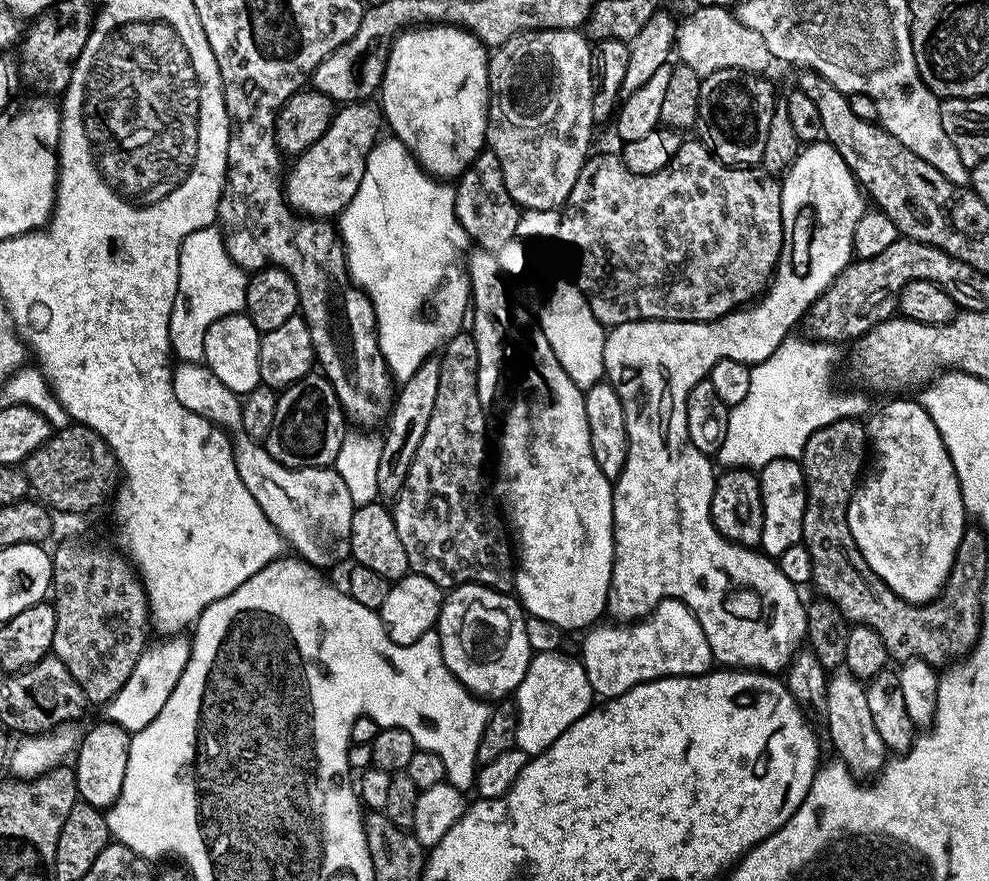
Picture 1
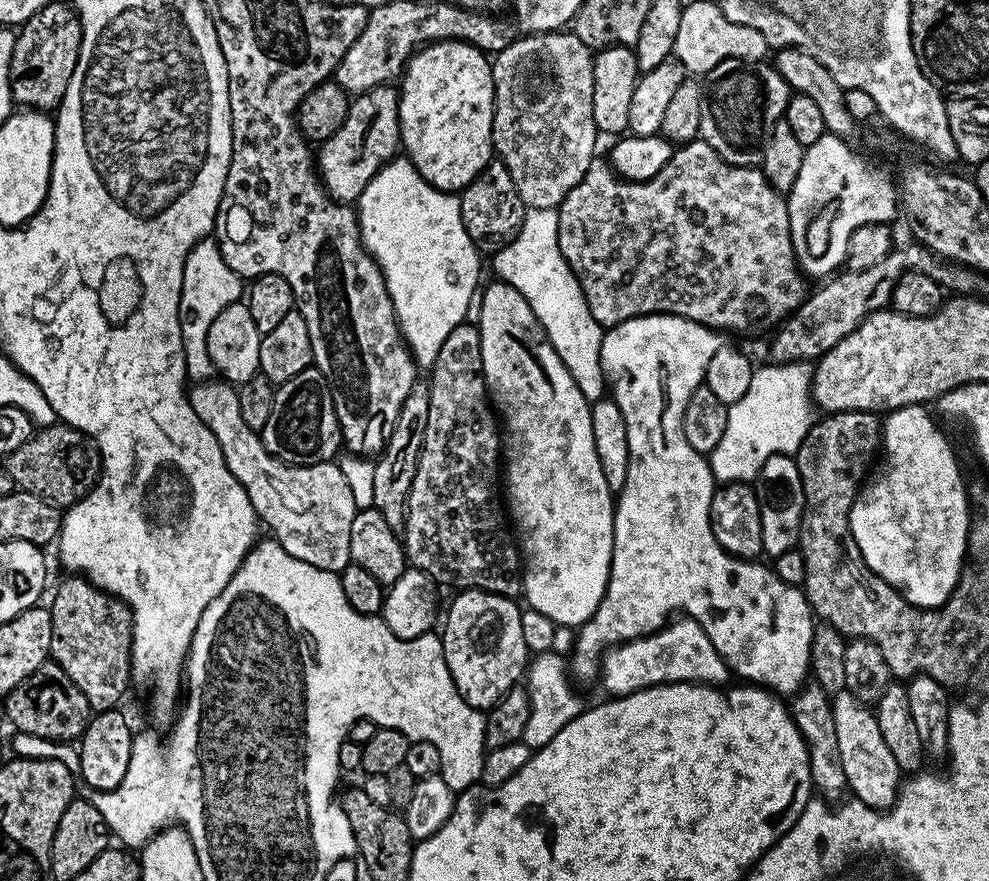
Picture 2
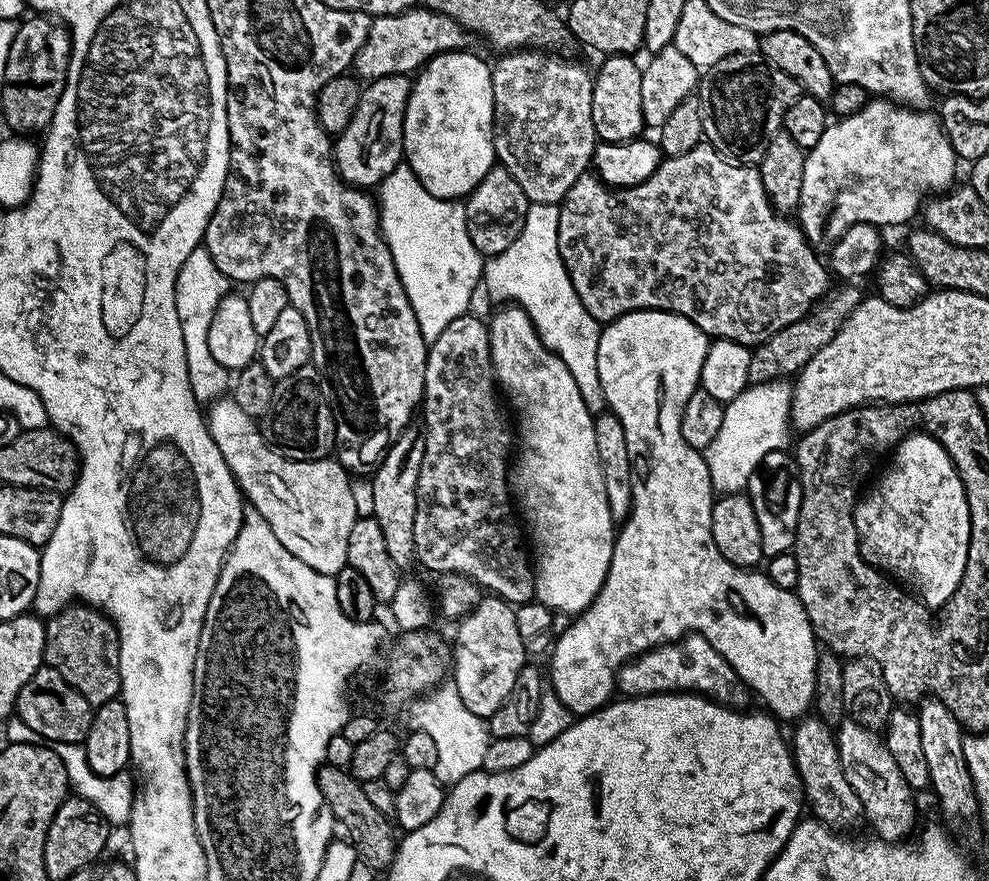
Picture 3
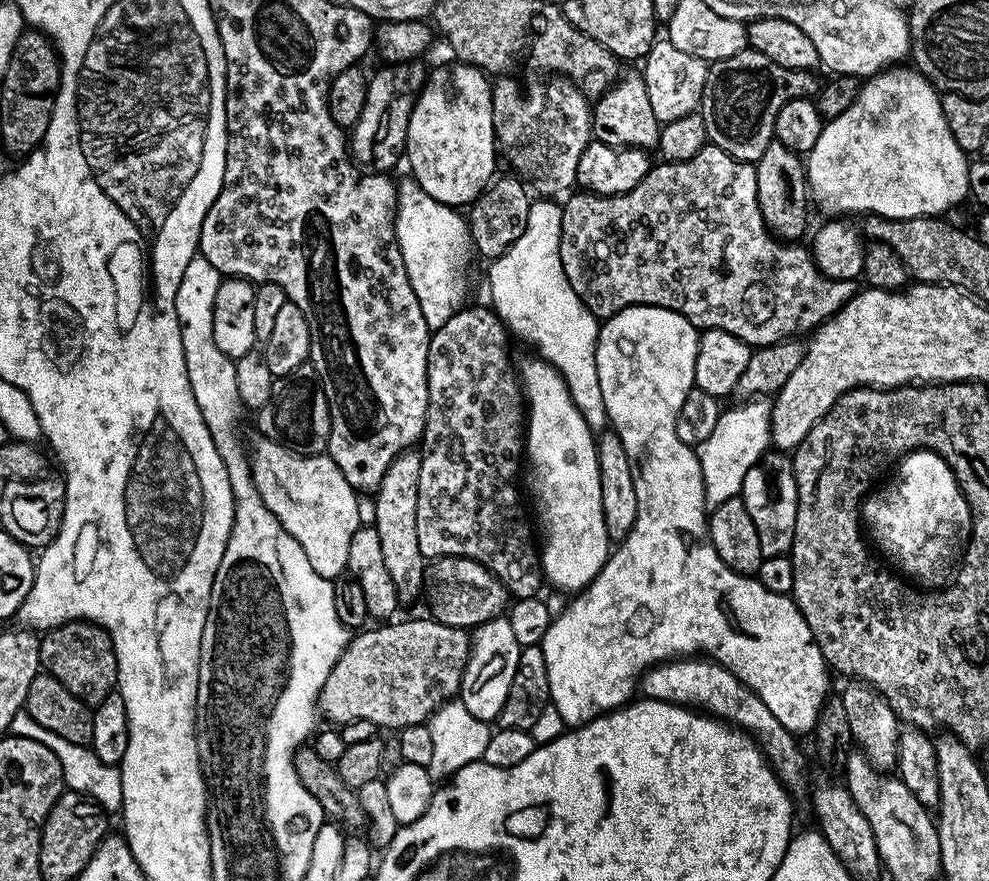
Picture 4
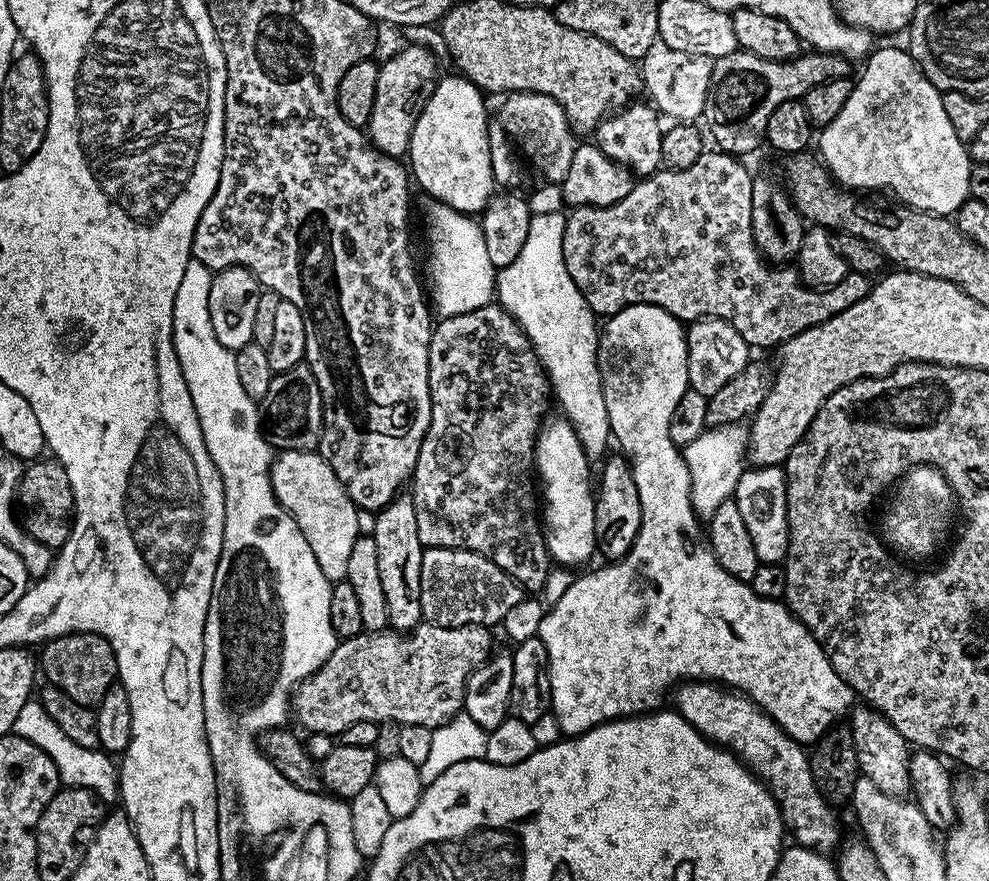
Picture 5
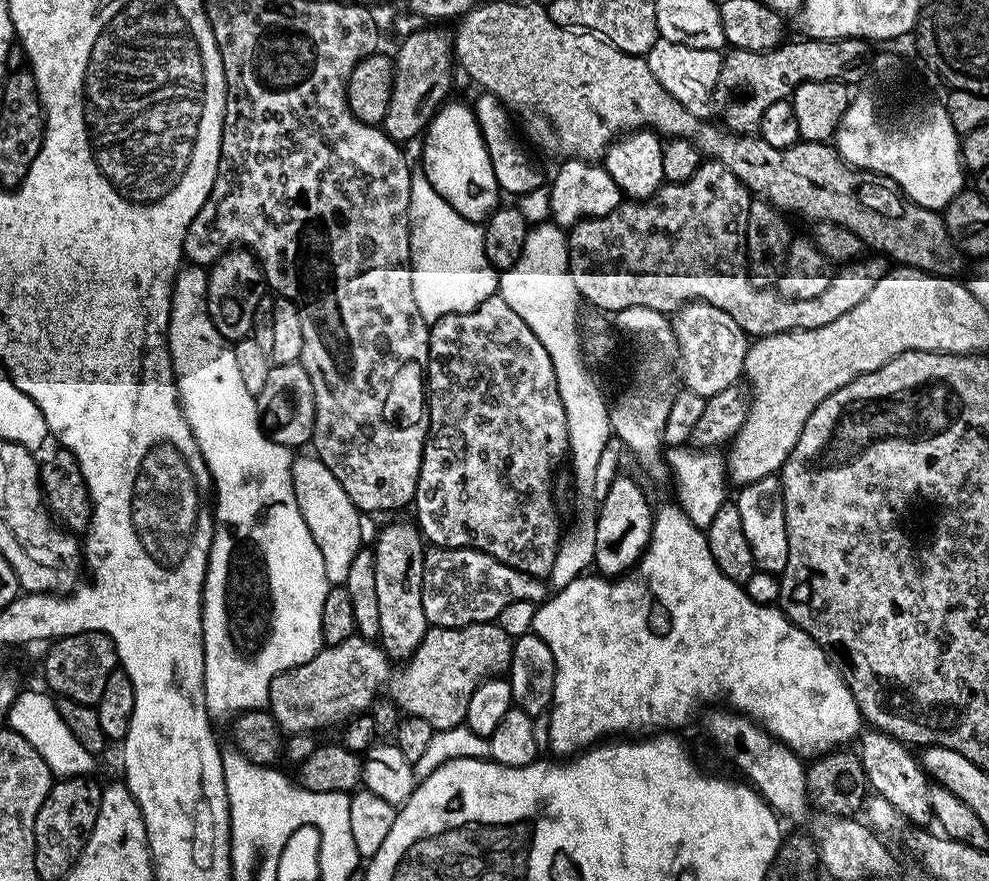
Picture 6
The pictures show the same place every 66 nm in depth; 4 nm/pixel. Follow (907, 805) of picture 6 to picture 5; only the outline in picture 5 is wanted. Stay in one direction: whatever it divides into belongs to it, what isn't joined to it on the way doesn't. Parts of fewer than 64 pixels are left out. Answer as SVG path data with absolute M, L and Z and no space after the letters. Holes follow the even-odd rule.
M863 702L851 709L846 726L854 738L854 754L858 758L861 777L874 782L874 786L886 794L907 797L912 787L908 769L912 752L908 740L894 730L891 722L877 708L870 708Z

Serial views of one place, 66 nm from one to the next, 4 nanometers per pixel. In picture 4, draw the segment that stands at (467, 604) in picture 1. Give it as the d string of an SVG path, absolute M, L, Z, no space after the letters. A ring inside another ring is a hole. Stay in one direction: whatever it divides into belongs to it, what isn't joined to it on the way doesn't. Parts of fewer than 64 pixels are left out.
M501 614L494 620L479 624L471 633L472 655L466 662L466 670L462 674L462 682L458 693L459 703L474 714L474 718L485 722L496 722L500 711L506 705L510 694L510 684L514 680L515 670L521 652L518 638L514 638L507 615Z

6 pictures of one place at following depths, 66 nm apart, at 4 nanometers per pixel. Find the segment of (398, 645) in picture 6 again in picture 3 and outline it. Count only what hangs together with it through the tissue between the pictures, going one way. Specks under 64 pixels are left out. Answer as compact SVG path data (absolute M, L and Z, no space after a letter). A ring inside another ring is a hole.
M409 426L397 436L395 442L385 452L383 462L376 465L370 476L374 494L371 519L376 520L378 526L382 526L386 550L389 551L390 558L396 567L401 570L413 567L416 555L414 550L414 514L416 513L418 474L423 457L424 432L419 427Z

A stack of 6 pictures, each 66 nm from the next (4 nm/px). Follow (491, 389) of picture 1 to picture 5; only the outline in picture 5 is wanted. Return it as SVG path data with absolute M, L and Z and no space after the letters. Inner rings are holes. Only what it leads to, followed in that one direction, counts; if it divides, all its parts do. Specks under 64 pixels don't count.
M565 418L549 419L541 427L536 438L536 458L534 472L538 484L544 487L542 492L542 528L546 533L548 555L560 564L584 564L591 558L596 547L596 497L594 495L594 472L591 472L590 461L582 450L582 442L578 442L578 434L572 429L572 423Z

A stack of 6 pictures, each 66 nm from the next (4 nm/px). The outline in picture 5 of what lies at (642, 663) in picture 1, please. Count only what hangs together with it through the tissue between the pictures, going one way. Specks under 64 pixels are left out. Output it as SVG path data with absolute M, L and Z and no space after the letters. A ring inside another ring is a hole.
M685 680L676 685L670 700L676 703L673 704L675 711L686 718L690 726L752 769L756 779L761 780L776 799L784 827L799 847L825 854L835 853L841 847L840 824L832 813L833 805L818 790L814 774L810 774L809 753L749 696L711 680Z

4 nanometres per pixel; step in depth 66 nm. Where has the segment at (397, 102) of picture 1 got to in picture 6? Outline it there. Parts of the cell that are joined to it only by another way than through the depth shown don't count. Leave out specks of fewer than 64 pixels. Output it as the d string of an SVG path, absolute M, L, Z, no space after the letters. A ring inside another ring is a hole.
M445 103L422 133L422 171L434 188L462 216L475 222L487 221L501 203L502 193L494 178L494 166L480 133L475 111L464 104Z

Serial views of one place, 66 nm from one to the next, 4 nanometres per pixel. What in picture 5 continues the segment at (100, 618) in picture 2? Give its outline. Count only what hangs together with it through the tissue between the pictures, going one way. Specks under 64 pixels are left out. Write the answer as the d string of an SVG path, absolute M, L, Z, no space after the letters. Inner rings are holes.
M75 632L47 641L39 649L38 668L51 687L70 694L74 702L82 702L82 706L93 710L102 702L106 690L118 680L115 650L106 638L93 632Z

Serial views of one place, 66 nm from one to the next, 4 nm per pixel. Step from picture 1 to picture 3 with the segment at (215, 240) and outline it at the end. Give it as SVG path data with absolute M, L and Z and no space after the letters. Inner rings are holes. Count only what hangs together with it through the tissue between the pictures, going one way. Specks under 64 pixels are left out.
M203 246L195 248L190 258L182 262L182 270L178 270L176 309L178 322L182 326L182 342L186 346L186 370L190 374L190 386L194 390L196 399L201 402L219 400L230 388L229 369L224 368L222 362L217 362L214 354L210 354L210 318L214 318L214 310L218 310L218 302L222 302L222 298L229 295L230 288L228 287L230 287L228 277L222 274L222 270L218 270L218 266L214 266L214 258L210 258L208 249Z

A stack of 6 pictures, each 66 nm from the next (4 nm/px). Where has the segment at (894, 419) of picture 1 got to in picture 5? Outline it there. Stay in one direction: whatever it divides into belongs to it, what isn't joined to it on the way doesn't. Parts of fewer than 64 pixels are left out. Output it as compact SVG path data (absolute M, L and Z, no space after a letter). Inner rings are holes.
M917 466L904 473L894 491L896 497L889 502L880 520L879 531L884 543L905 561L930 559L939 550L940 543L949 539L948 531L952 528L950 506L954 498L952 487L936 468Z

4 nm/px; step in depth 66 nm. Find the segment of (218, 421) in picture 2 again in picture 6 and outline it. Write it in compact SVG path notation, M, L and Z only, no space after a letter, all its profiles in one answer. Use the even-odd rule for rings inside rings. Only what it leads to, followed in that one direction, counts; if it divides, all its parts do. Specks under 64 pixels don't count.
M307 454L292 462L292 485L296 501L300 507L306 526L310 526L310 534L314 542L318 542L318 550L322 550L322 562L326 566L326 578L329 585L342 586L346 582L346 574L350 574L350 566L354 563L354 554L362 550L359 540L358 518L359 510L350 502L346 490L326 470L326 466L315 455Z

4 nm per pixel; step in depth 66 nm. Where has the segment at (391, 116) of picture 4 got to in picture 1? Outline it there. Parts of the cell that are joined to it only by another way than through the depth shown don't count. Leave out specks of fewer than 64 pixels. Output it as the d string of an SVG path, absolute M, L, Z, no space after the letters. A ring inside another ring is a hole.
M375 103L343 105L330 122L326 134L322 134L314 146L295 157L296 165L292 173L287 173L284 186L284 198L289 208L309 218L339 217L362 183L367 156L381 139L380 127L383 129L385 124L381 109Z

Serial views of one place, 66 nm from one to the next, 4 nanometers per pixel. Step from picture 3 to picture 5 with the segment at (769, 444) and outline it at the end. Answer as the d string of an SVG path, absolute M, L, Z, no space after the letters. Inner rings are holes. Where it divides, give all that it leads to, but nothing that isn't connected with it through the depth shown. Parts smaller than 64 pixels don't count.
M720 424L709 427L694 442L683 445L684 461L690 470L692 483L692 505L701 521L707 522L722 506L722 502L733 499L738 478L746 471L746 453L748 451L747 431L740 424Z

